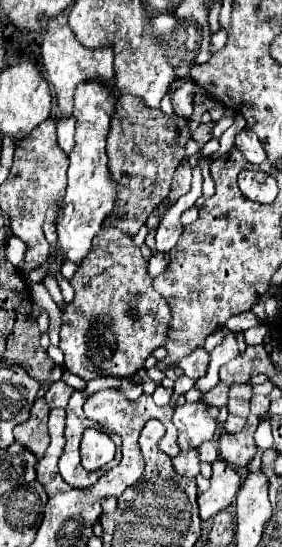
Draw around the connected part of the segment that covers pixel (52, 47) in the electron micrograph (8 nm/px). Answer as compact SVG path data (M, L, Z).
M54 17L48 21L44 43L42 43L42 63L44 63L44 71L48 75L48 83L56 91L60 115L72 113L72 93L78 83L88 81L88 79L100 79L100 81L114 79L114 49L112 49L112 45L98 47L98 49L84 47L74 37L70 25L62 17Z

